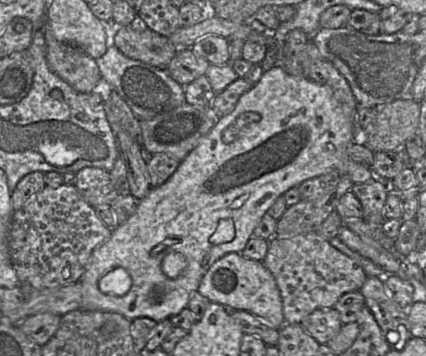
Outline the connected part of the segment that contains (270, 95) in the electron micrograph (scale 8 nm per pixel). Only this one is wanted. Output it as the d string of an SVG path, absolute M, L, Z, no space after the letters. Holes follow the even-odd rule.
M280 66L272 67L268 71L264 72L260 80L254 84L249 91L240 97L234 109L230 113L219 118L214 127L199 140L197 146L180 162L176 171L162 185L152 187L147 195L143 199L139 200L137 209L134 214L132 214L127 221L114 227L110 237L93 250L86 264L84 273L77 281L81 284L82 287L82 300L80 309L86 311L115 312L123 315L131 321L138 317L149 317L155 320L157 323L164 319L170 319L170 317L179 314L184 308L188 307L191 293L198 291L200 282L210 266L228 253L241 253L249 239L253 236L253 232L257 225L260 223L264 214L268 211L275 200L279 196L284 195L285 192L287 192L289 189L299 186L301 183L308 179L331 172L338 172L340 175L349 176L354 184L367 182L375 177L370 167L351 160L347 154L347 148L355 140L355 134L356 125L354 121L352 121L351 118L344 113L342 105L335 98L333 90L330 86L315 82L308 77L291 75L283 67ZM227 218L233 220L235 237L230 242L216 246L211 242L210 238L215 232L218 222L221 219ZM172 238L177 239L178 242L169 246L165 246L164 242L167 239ZM169 252L182 253L187 260L187 266L184 271L174 279L168 278L163 273L161 268L162 260L164 256ZM117 267L122 267L129 273L132 279L132 286L130 290L123 296L111 296L102 293L98 287L99 279Z

